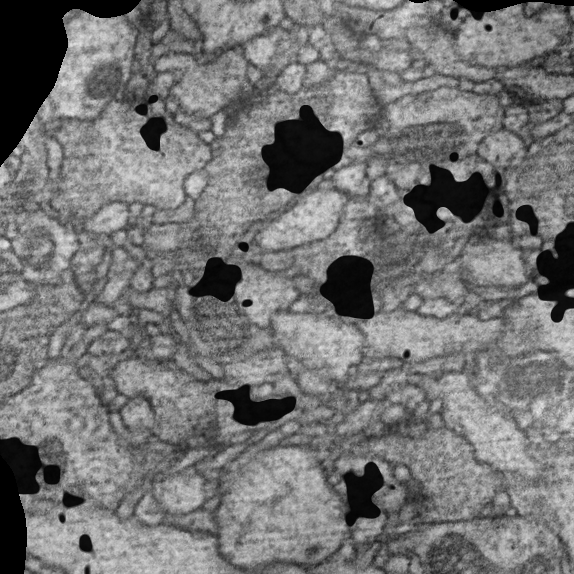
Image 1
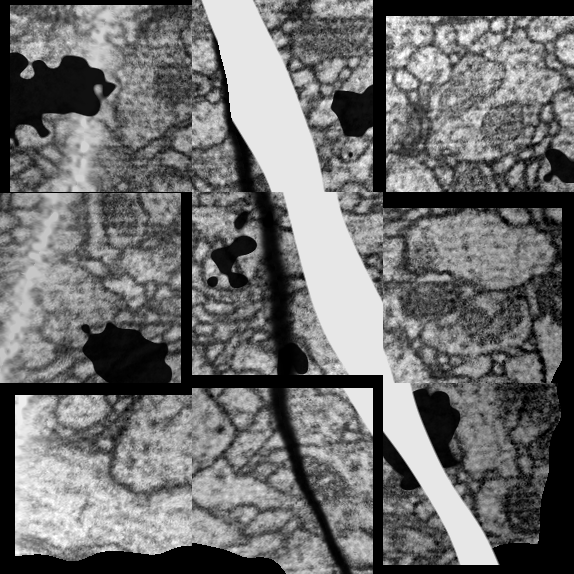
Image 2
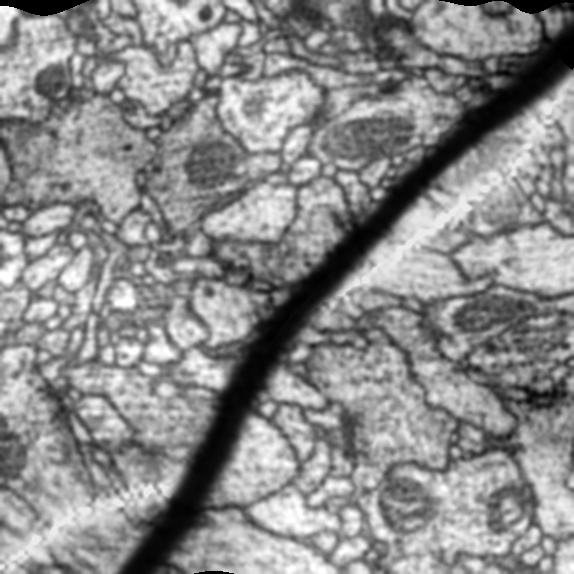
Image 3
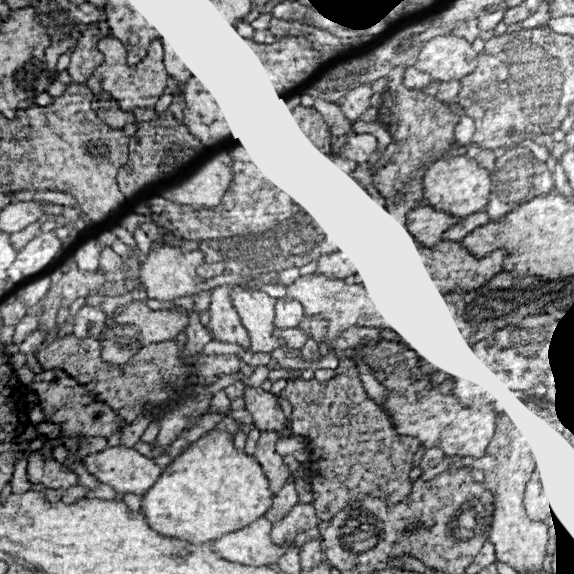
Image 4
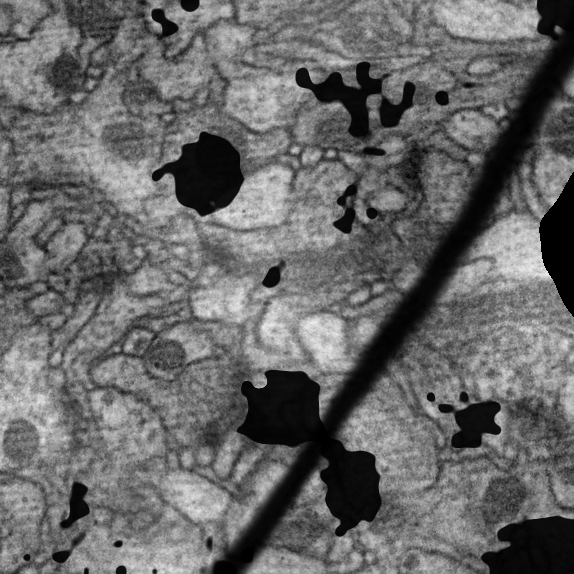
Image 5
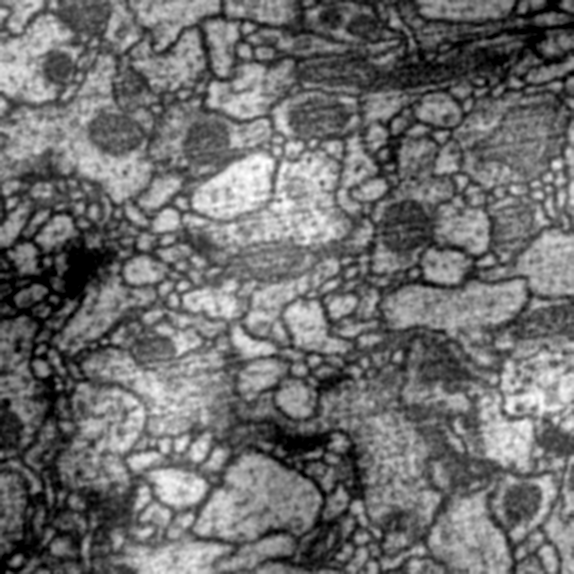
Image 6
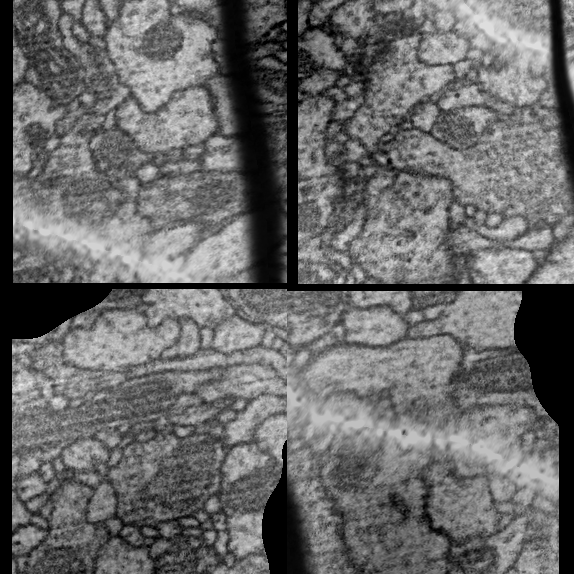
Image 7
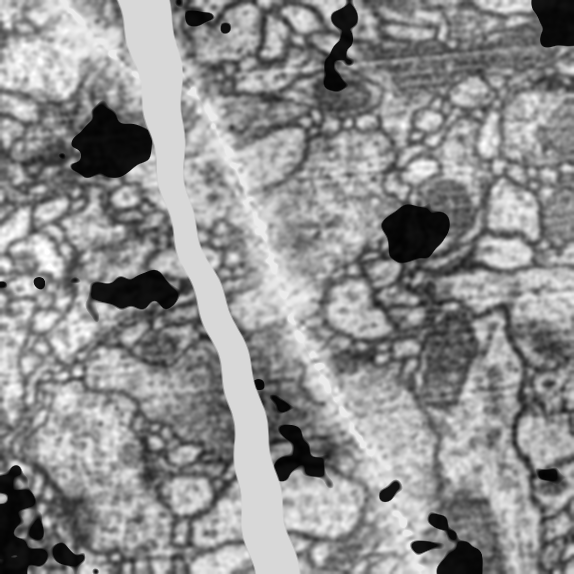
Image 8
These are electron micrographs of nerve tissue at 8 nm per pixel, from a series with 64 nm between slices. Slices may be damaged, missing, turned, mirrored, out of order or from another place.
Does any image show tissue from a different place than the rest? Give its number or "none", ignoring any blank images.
none

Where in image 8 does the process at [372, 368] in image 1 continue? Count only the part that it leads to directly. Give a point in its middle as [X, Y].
[386, 272]

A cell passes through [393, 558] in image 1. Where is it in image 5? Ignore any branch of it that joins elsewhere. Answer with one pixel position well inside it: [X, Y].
[344, 542]

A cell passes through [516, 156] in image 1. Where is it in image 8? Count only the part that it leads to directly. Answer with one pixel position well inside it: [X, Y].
[476, 93]

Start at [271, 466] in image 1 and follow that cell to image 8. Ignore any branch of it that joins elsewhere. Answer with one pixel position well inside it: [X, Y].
[294, 498]

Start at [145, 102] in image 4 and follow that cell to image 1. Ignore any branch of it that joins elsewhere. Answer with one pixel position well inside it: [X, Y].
[200, 90]

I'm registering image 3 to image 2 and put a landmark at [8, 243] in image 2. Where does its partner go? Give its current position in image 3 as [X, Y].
[57, 327]

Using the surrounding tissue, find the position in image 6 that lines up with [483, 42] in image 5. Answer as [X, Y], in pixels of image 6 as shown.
[452, 23]

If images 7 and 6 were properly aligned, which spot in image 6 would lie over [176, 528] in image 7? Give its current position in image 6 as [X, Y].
[516, 186]

